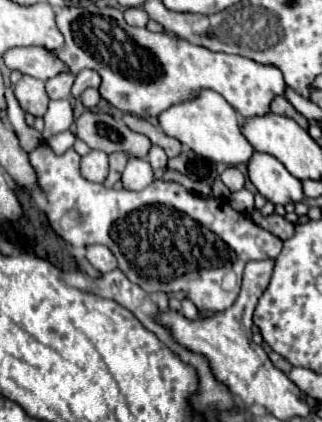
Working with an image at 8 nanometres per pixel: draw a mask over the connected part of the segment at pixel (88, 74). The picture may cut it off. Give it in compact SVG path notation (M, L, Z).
M83 69L77 73L75 77L75 85L73 85L73 97L79 97L79 93L87 87L99 87L101 85L101 75L95 69Z

